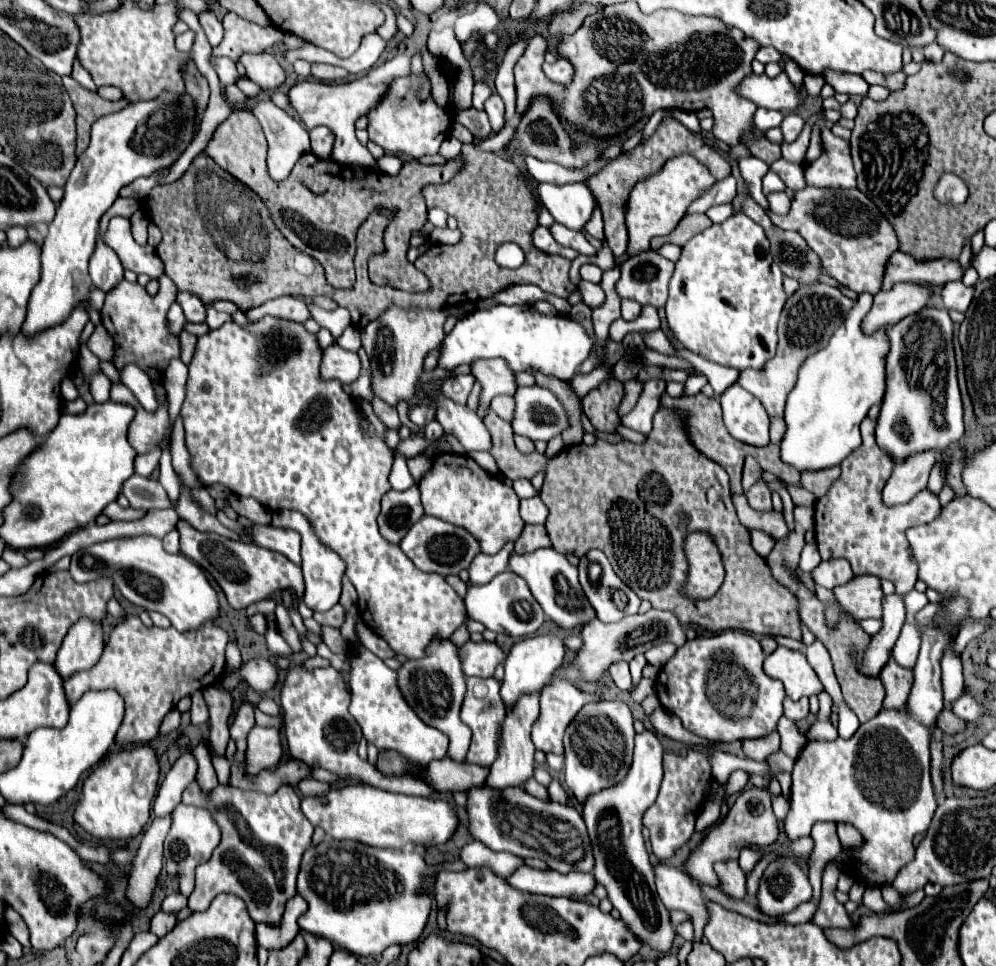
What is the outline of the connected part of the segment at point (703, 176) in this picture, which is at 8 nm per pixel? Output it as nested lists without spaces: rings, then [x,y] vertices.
[[[689,154],[667,160],[663,172],[635,184],[627,202],[627,218],[625,218],[625,224],[629,230],[627,254],[635,256],[643,250],[649,250],[651,238],[669,234],[683,218],[683,212],[687,210],[691,200],[699,196],[699,192],[709,188],[711,184],[715,184],[715,178],[707,172],[707,168],[703,168],[703,164],[699,164]]]

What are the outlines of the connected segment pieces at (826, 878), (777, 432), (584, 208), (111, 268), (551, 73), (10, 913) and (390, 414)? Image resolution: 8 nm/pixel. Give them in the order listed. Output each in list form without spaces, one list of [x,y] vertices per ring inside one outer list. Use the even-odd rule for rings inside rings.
[[[831,860],[827,862],[823,870],[823,894],[821,894],[819,908],[815,916],[811,918],[811,922],[819,928],[851,928],[853,926],[843,904],[837,902],[835,890],[837,890],[837,866]]]
[[[771,418],[771,442],[773,444],[779,444],[781,438],[783,438],[783,432],[785,432],[785,422],[783,418]]]
[[[539,184],[537,196],[555,222],[571,230],[583,230],[595,210],[595,200],[585,184]]]
[[[99,238],[95,252],[89,260],[89,274],[93,280],[93,286],[101,288],[103,292],[109,292],[121,278],[123,278],[123,266],[117,260],[115,252],[107,248],[107,244]]]
[[[559,58],[555,64],[547,64],[547,62],[545,62],[545,64],[543,64],[543,72],[547,74],[549,80],[567,86],[567,84],[571,82],[573,68],[571,68],[571,64],[569,64],[567,60],[561,60],[561,58]]]
[[[7,908],[5,910],[5,922],[7,922],[7,928],[9,932],[25,946],[25,948],[31,948],[31,942],[29,942],[29,932],[27,932],[27,926],[23,922],[23,918],[13,910],[13,908]]]
[[[375,397],[371,402],[373,404],[375,414],[379,416],[379,419],[385,424],[385,426],[397,430],[400,429],[402,424],[396,408],[389,406],[387,403],[383,402],[383,400]]]

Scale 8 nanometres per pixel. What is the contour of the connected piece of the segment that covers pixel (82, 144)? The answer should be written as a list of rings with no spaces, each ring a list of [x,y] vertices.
[[[63,76],[63,86],[69,92],[73,106],[75,106],[75,112],[77,112],[77,154],[83,154],[89,146],[89,140],[91,140],[93,122],[105,114],[111,114],[111,112],[125,108],[129,102],[127,102],[127,98],[121,98],[117,102],[103,100],[97,92],[85,90],[71,76]]]

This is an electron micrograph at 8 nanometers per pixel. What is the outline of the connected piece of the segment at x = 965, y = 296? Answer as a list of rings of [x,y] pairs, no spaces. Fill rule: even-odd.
[[[961,280],[957,282],[947,282],[941,288],[941,302],[947,310],[957,310],[957,312],[967,312],[971,300],[973,300],[975,286],[965,286]]]

